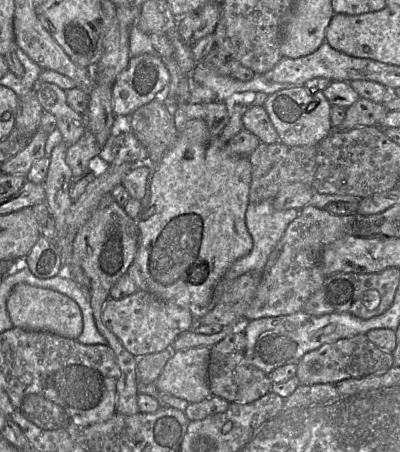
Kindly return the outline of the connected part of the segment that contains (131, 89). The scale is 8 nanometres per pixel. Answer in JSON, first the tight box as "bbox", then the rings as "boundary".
{"bbox":[112,53,170,117],"boundary":[[[144,53],[130,58],[128,66],[112,86],[115,117],[131,115],[154,100],[170,83],[170,75],[157,53]]]}

